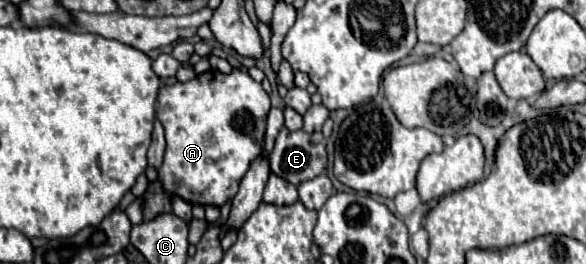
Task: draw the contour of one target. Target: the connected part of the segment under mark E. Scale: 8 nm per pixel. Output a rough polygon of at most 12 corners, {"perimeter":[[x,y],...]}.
{"perimeter":[[281,128],[269,162],[299,186],[327,168],[325,144]]}

